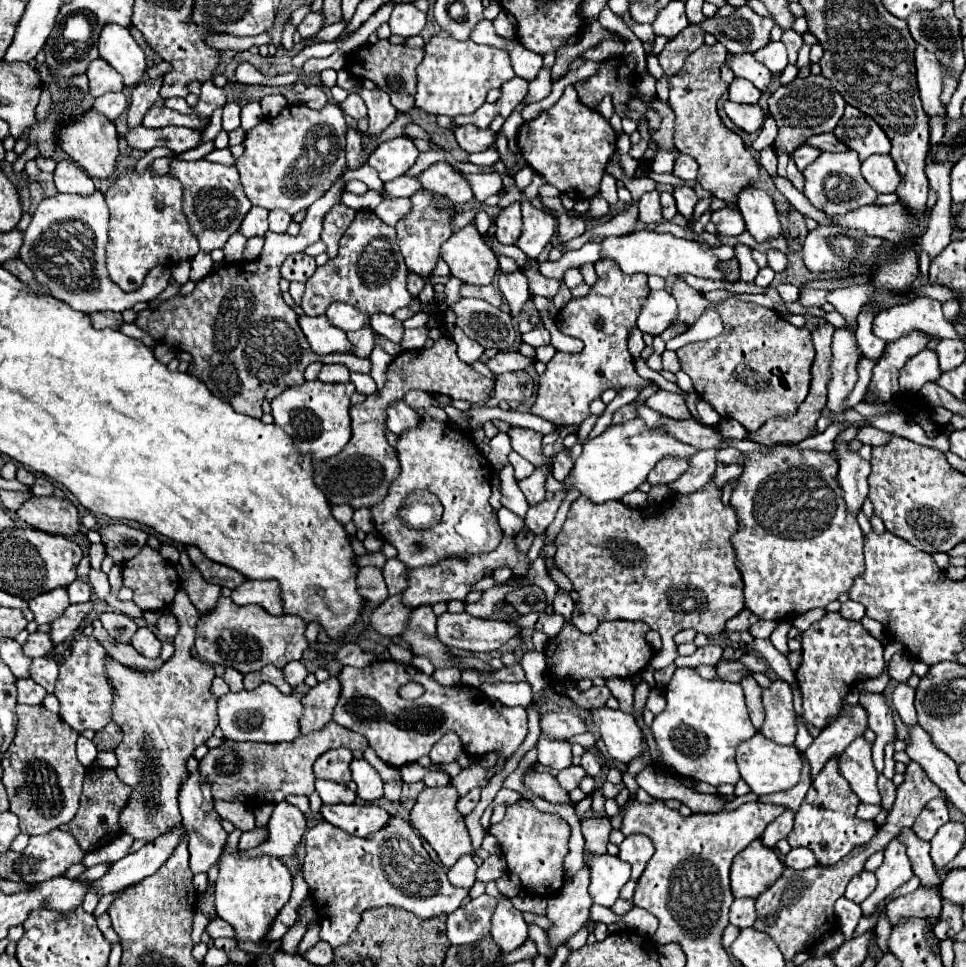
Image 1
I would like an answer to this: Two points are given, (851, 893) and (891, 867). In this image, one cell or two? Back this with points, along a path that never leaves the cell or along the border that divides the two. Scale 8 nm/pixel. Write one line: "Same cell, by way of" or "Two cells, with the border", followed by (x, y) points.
Two cells, with the border (860, 904), (873, 893), (877, 886), (875, 872)

